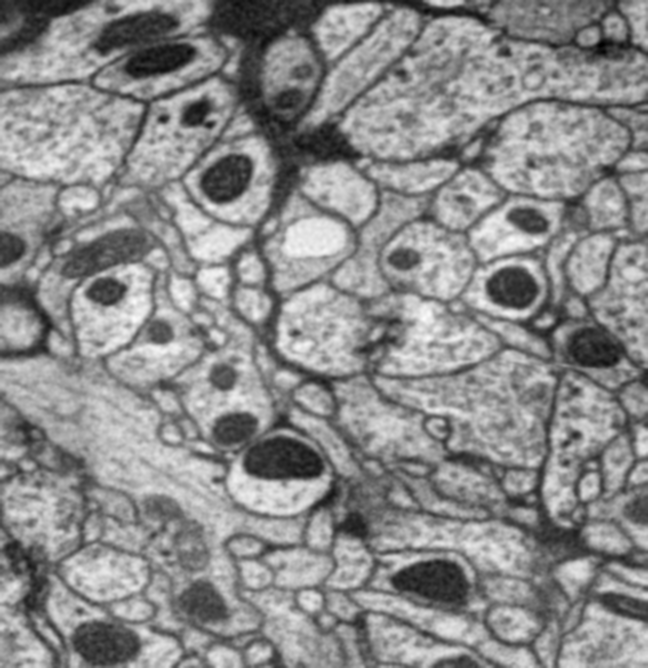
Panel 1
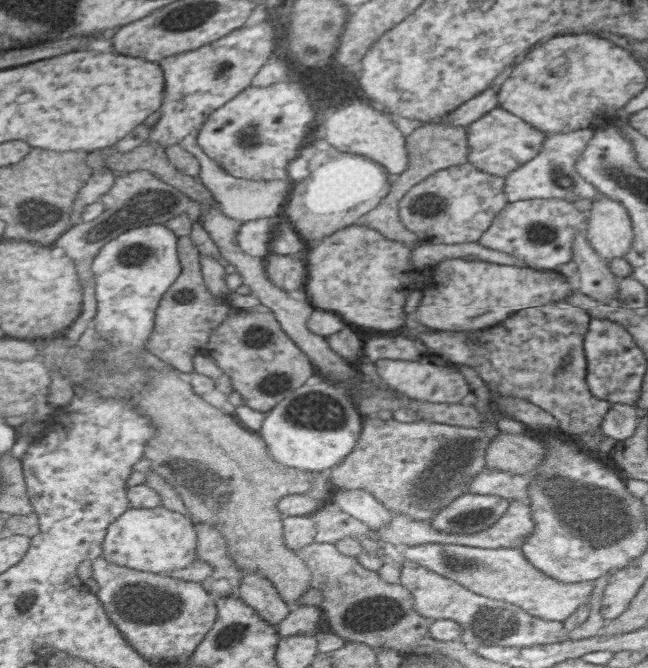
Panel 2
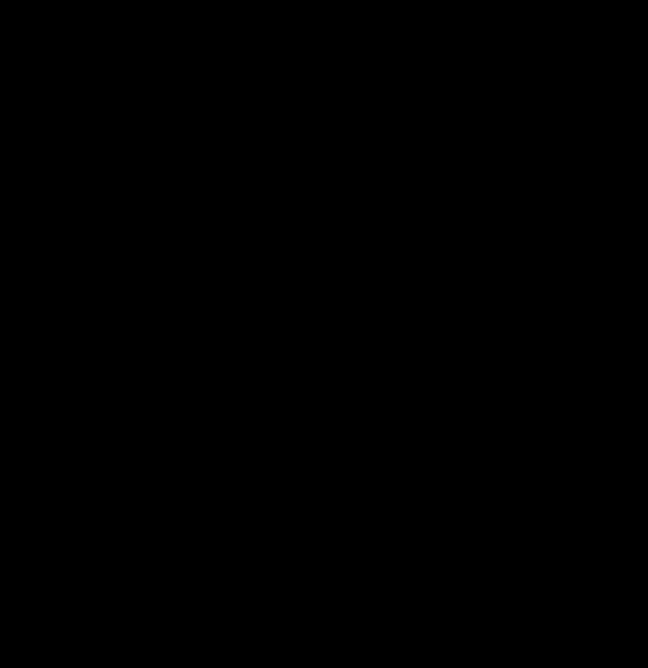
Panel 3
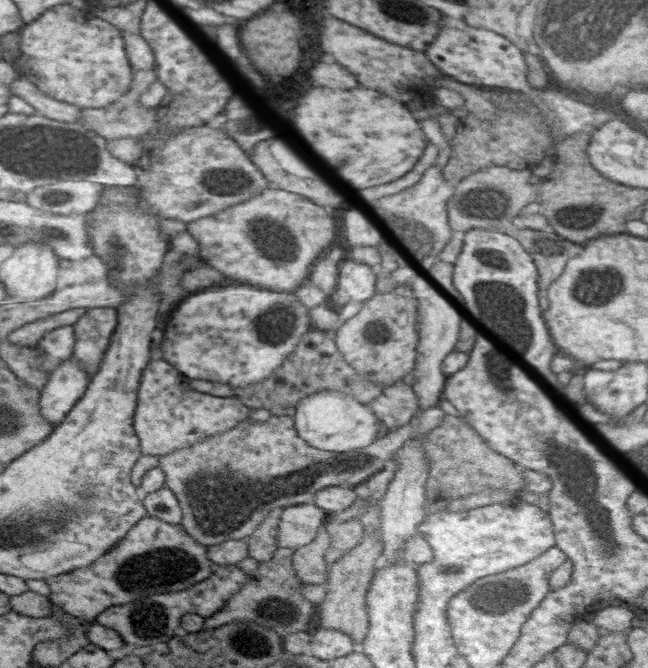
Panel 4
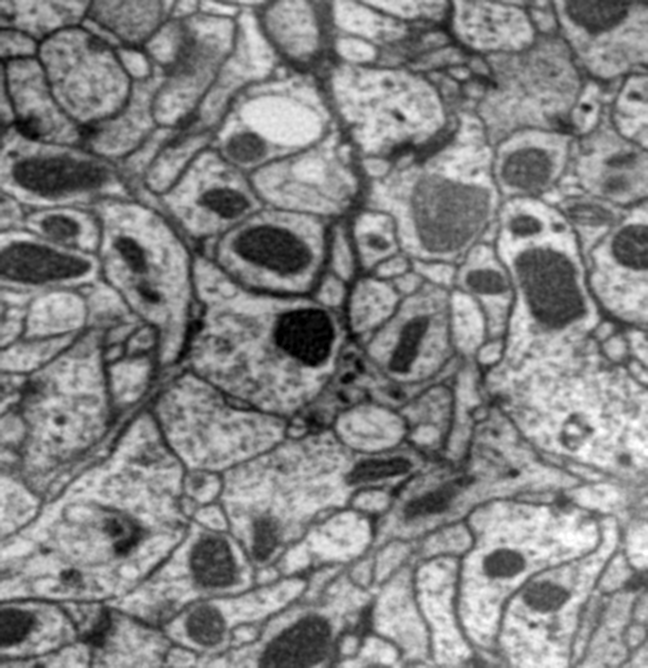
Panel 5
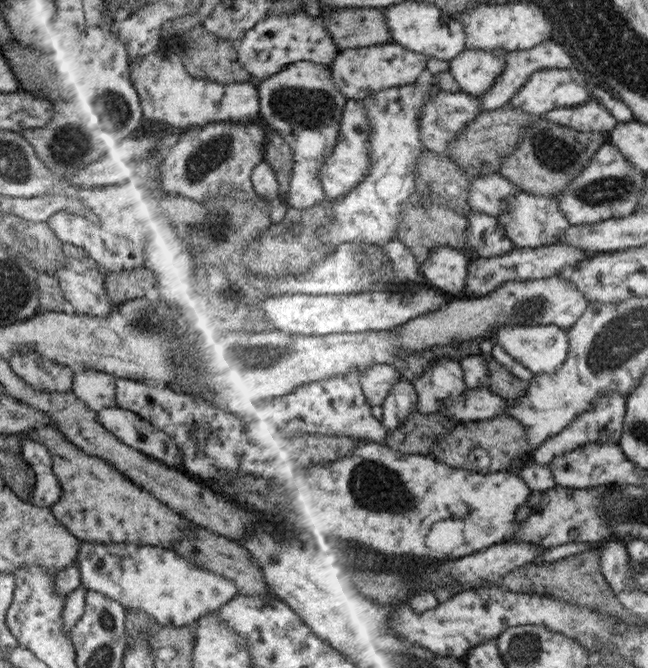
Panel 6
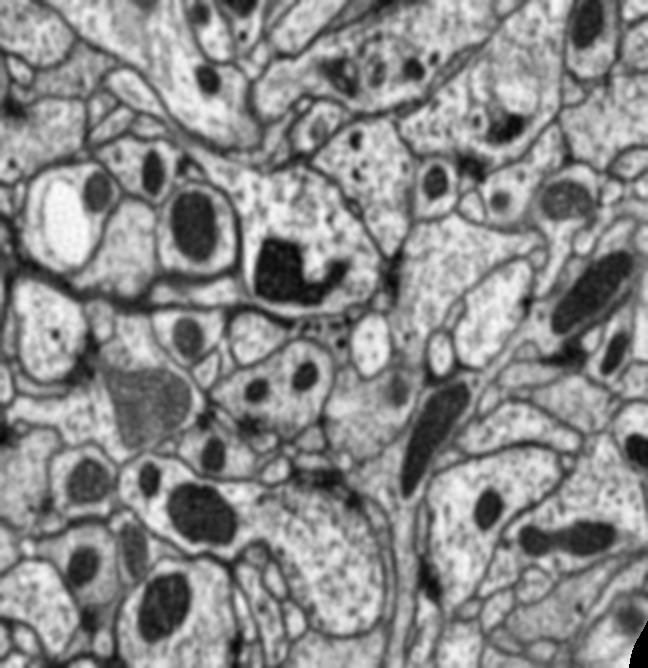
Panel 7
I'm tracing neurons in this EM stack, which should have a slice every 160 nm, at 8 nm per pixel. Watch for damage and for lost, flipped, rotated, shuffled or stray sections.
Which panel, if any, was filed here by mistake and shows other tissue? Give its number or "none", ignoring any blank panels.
6

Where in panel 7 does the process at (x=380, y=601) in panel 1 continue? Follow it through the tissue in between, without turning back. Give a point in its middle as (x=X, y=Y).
(x=507, y=195)

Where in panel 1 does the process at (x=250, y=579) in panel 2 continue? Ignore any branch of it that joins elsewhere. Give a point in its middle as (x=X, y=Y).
(x=229, y=662)

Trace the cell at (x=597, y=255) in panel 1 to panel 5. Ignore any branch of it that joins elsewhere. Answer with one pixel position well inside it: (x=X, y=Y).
(x=62, y=310)

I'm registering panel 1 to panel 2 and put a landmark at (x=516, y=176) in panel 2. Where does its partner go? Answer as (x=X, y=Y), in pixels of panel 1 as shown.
(x=497, y=231)

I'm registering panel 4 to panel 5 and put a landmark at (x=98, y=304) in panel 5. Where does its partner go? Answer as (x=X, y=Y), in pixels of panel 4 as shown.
(x=65, y=280)

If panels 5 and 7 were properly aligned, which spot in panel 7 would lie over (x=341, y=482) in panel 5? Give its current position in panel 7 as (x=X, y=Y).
(x=426, y=328)

